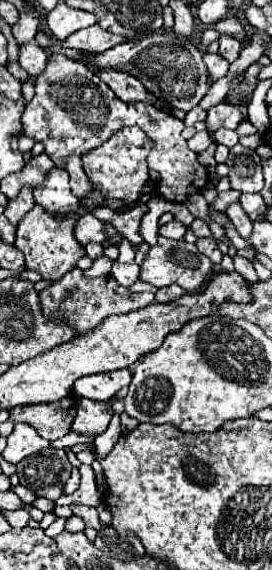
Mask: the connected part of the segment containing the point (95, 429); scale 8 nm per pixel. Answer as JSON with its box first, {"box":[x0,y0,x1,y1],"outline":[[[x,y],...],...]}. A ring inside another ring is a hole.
{"box":[72,400,112,436],"outline":[[[80,400],[76,418],[72,422],[74,432],[78,434],[88,434],[88,436],[98,436],[108,428],[108,422],[112,418],[112,408],[108,402],[94,402],[94,400]]]}

